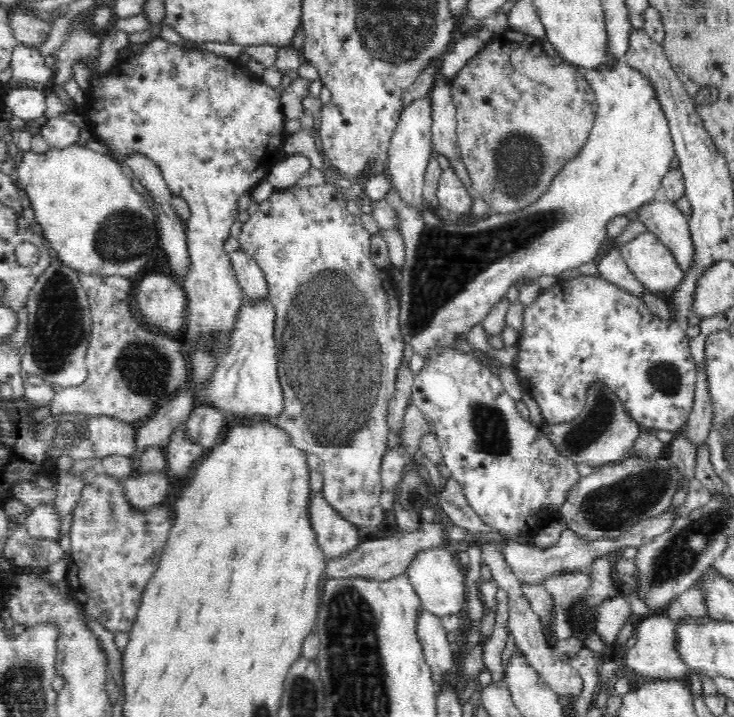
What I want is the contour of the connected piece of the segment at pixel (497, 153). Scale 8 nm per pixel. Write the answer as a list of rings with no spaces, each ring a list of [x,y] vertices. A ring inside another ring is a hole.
[[[513,29],[502,34],[495,34],[485,44],[483,49],[472,58],[469,58],[466,64],[448,81],[451,101],[455,106],[455,121],[457,124],[455,131],[462,162],[467,168],[467,174],[473,190],[484,197],[484,200],[488,203],[489,212],[493,214],[519,211],[523,207],[536,202],[538,198],[542,197],[542,194],[546,194],[546,190],[550,188],[554,176],[557,176],[562,167],[580,152],[582,145],[587,141],[587,136],[592,130],[593,122],[597,118],[597,100],[589,82],[570,63],[566,64],[561,60],[554,60],[546,56],[541,42],[542,39],[521,34]]]

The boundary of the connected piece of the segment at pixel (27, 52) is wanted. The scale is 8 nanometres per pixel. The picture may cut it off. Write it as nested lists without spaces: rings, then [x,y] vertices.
[[[17,41],[14,47],[11,64],[13,88],[25,86],[24,82],[40,82],[46,87],[53,76],[52,69],[44,65],[44,56],[40,54],[38,47],[24,45]]]

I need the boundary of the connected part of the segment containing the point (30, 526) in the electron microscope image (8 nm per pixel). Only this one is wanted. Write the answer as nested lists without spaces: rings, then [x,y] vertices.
[[[39,504],[25,518],[25,525],[30,535],[44,539],[58,539],[63,516],[56,511],[54,505]]]

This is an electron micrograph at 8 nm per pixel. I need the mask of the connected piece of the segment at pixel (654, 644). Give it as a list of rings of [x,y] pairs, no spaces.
[[[659,613],[639,619],[637,626],[638,636],[636,644],[628,649],[626,654],[626,667],[634,670],[641,680],[683,680],[691,673],[700,677],[703,682],[703,695],[716,695],[718,688],[714,680],[705,676],[700,670],[693,671],[679,652],[679,640],[676,635],[676,624],[665,614]]]

